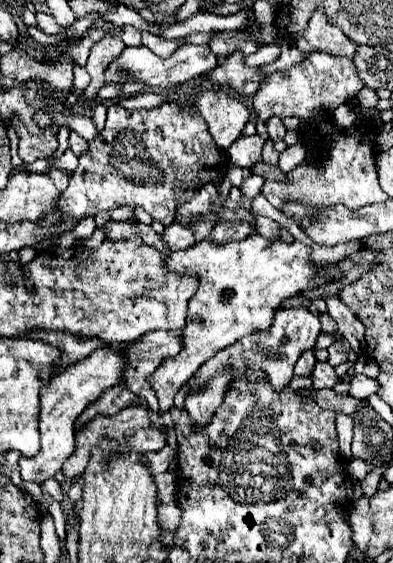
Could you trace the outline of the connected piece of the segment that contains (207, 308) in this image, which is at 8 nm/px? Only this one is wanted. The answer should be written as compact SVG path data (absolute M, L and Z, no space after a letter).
M253 233L241 241L227 243L207 239L183 251L175 251L165 259L167 267L173 267L177 273L197 273L199 289L189 301L187 325L183 329L183 351L177 359L165 359L165 363L149 377L149 383L153 383L153 391L159 397L161 413L171 409L179 387L187 383L189 377L219 349L233 345L255 329L267 329L273 323L275 311L289 297L337 281L337 263L331 263L329 271L319 275L323 267L311 261L311 251L309 245L297 239L285 243L283 239L267 239Z

